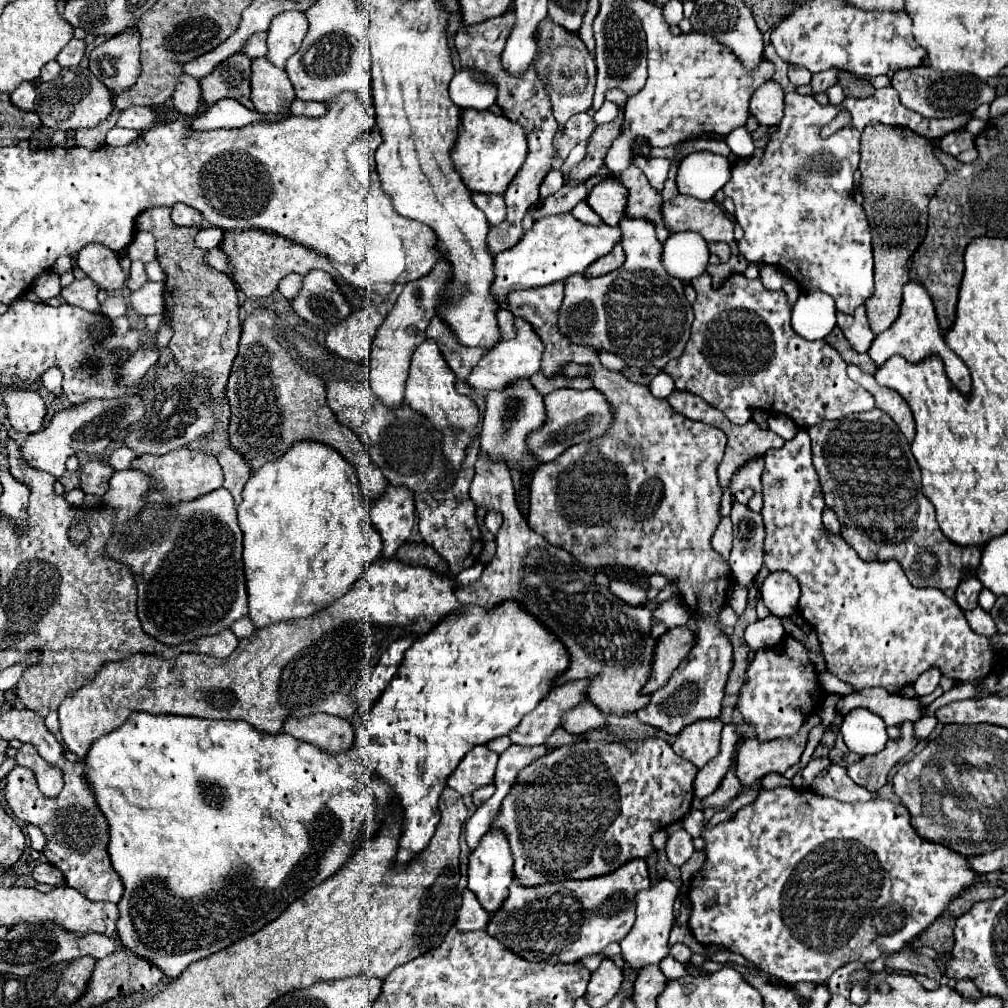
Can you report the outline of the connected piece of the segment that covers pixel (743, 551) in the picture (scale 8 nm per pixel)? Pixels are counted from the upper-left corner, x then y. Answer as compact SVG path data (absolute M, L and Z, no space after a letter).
M733 502L731 510L733 522L733 550L731 550L731 572L737 584L749 586L763 566L763 542L765 526L761 514L751 512L747 504Z

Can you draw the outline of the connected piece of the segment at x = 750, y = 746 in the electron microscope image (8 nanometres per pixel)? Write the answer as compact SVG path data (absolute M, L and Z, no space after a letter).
M817 714L809 716L809 720L805 720L801 726L801 732L797 732L797 736L789 736L789 740L743 740L737 748L737 778L741 784L751 786L765 774L783 774L791 766L799 764L801 754L807 746L807 734L819 722L821 720Z

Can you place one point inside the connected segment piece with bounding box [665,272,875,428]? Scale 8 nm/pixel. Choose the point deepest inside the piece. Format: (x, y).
(743, 354)

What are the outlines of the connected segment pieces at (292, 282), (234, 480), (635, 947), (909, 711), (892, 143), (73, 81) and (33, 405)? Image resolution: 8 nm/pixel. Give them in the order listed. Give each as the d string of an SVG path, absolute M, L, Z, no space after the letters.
M289 274L289 276L285 276L285 278L281 280L281 284L277 286L277 290L279 290L287 300L291 300L291 298L295 296L295 292L299 292L299 286L301 286L301 276Z
M227 446L221 456L219 456L219 464L223 468L223 488L227 488L233 494L235 500L235 508L241 504L241 492L251 476L251 470L247 466L245 460L241 460L239 452L233 452L231 446Z
M659 880L651 888L637 894L637 920L629 930L629 936L621 940L621 956L625 964L633 970L641 970L649 964L659 964L669 956L669 932L673 928L673 904L679 894L679 888L669 880Z
M865 688L861 692L841 696L835 708L841 716L849 714L853 708L869 708L871 712L879 714L887 726L899 726L907 720L915 722L923 716L917 698L907 700L897 694L889 694L885 688Z
M869 124L861 134L861 186L863 186L863 208L867 212L871 234L873 234L873 256L875 256L875 292L865 302L871 330L875 334L887 330L899 314L899 306L903 300L903 286L909 280L909 264L907 260L919 248L927 232L927 204L939 184L947 178L945 166L933 156L933 144L923 136L917 136L909 128L885 126L885 124Z
M87 66L63 68L61 74L51 82L41 82L37 86L37 104L35 112L41 118L41 124L55 130L77 130L77 128L93 128L103 122L113 110L113 96L103 84L89 72Z
M5 388L3 402L9 410L9 422L17 432L33 434L43 428L47 408L39 392L31 388Z

